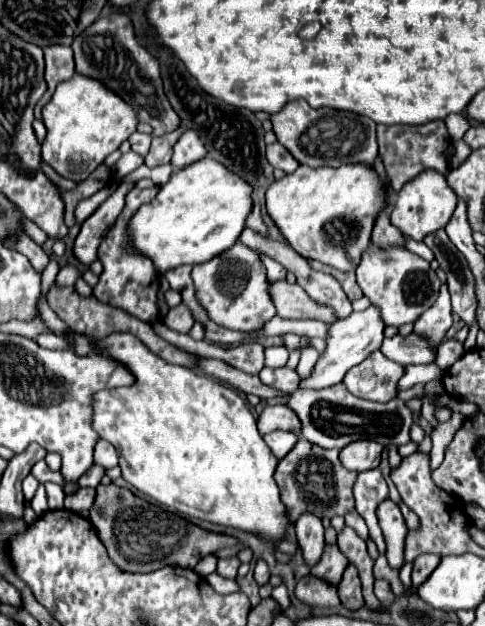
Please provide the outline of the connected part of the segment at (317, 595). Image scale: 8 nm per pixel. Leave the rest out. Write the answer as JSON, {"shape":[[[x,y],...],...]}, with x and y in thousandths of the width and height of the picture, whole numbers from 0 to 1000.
{"shape":[[[631,919],[614,928],[610,935],[610,954],[647,970],[647,973],[668,973],[668,970],[693,970],[701,966],[697,957],[697,938],[680,938],[668,925],[656,925],[647,919]]]}

